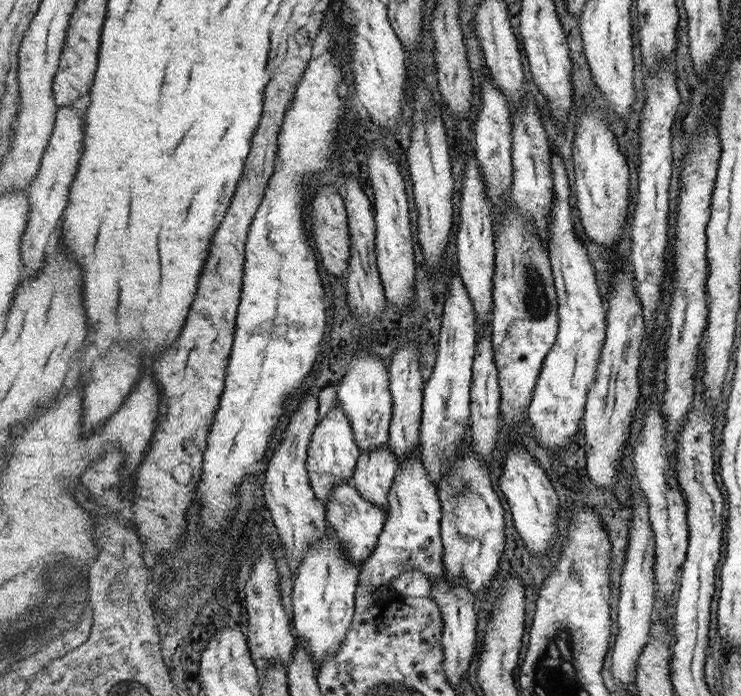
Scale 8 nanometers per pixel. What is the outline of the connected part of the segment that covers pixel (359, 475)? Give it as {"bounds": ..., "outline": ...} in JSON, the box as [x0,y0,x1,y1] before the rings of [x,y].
{"bounds":[352,444,399,515],"outline":[[[389,444],[361,452],[352,478],[354,486],[365,498],[377,503],[377,506],[388,515],[389,493],[392,491],[393,480],[399,469],[396,454]]]}

